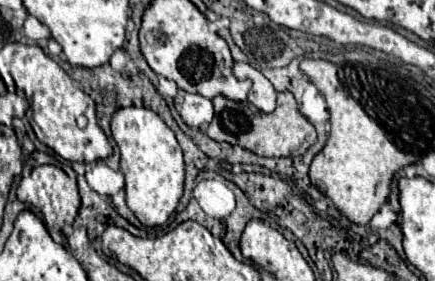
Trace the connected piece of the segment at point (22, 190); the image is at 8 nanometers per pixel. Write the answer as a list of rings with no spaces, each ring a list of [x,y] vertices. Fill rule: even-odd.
[[[55,165],[35,167],[29,177],[21,179],[21,183],[17,187],[17,197],[19,197],[19,201],[37,207],[43,213],[47,229],[51,229],[51,231],[61,231],[65,225],[71,225],[81,207],[77,181],[71,179],[63,169],[59,169]]]

